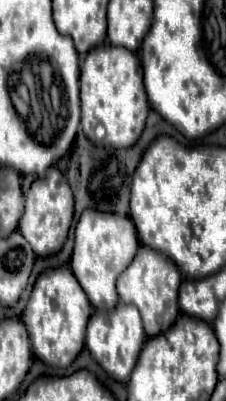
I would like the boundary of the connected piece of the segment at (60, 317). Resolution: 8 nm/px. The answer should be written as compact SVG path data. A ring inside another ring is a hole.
M68 266L44 270L34 284L22 316L30 334L34 356L50 366L68 368L84 346L84 322L88 322L92 310L94 308L88 302L88 296Z

